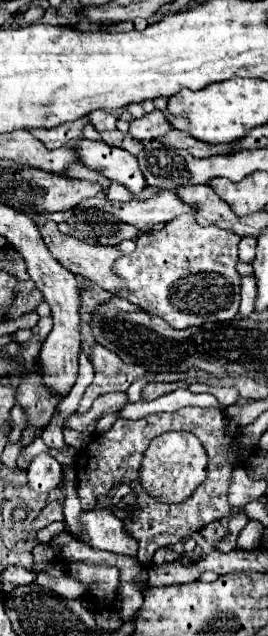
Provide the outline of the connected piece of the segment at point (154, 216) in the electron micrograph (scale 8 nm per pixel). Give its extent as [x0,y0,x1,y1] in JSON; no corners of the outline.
[78,190,196,232]

